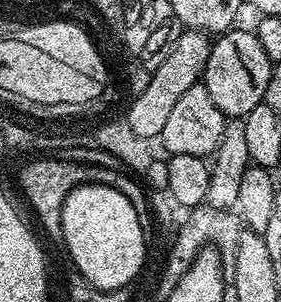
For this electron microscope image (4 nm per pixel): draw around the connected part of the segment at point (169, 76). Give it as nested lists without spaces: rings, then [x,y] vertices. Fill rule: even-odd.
[[[187,29],[180,33],[169,57],[165,57],[165,61],[161,61],[161,65],[151,71],[149,85],[145,85],[141,94],[130,100],[127,108],[131,108],[125,111],[126,121],[137,137],[151,141],[154,135],[155,138],[162,136],[165,120],[173,110],[173,105],[177,105],[177,100],[185,94],[185,89],[196,86],[202,80],[203,70],[209,61],[211,44],[212,40],[204,32]]]

